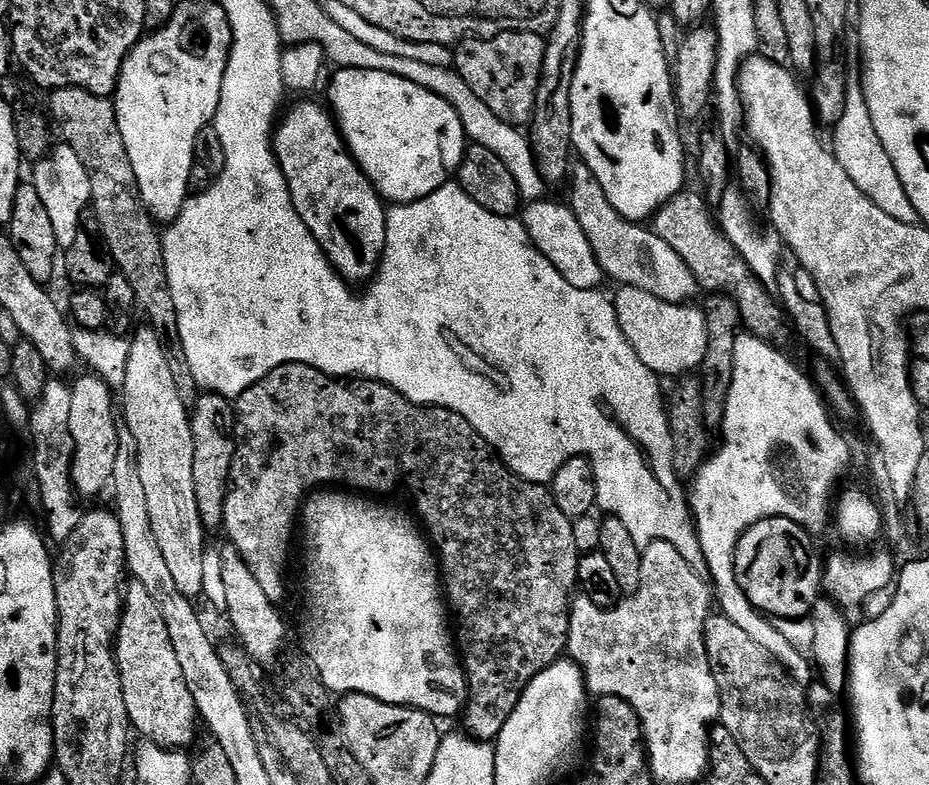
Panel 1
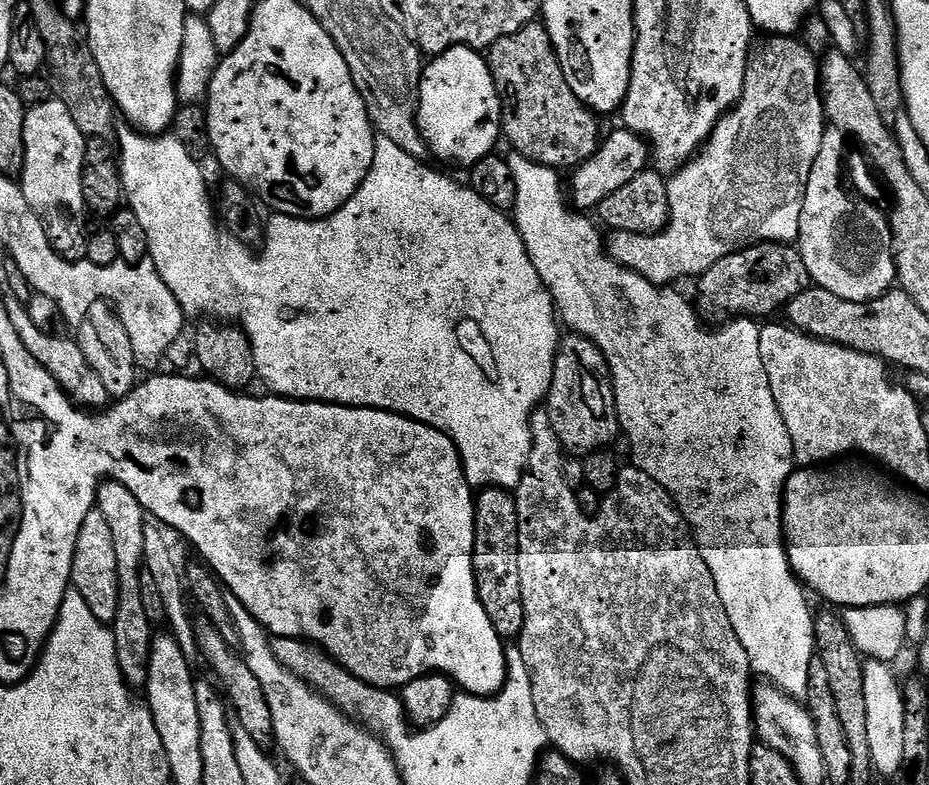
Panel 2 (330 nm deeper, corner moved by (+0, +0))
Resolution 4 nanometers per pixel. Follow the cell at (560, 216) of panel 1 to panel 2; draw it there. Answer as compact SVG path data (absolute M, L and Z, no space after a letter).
M769 35L759 44L760 41L751 49L746 66L744 93L736 107L717 122L715 130L708 137L707 144L700 149L699 153L668 180L668 199L674 203L672 213L668 216L668 225L665 226L663 232L657 232L655 236L643 236L633 232L609 231L607 233L608 255L614 262L618 262L621 268L627 268L629 272L646 278L652 284L672 286L675 285L675 280L680 280L683 276L699 278L706 270L710 270L710 266L714 266L714 262L722 262L722 258L741 252L743 248L749 248L755 244L792 244L799 241L802 202L806 198L806 182L810 182L810 170L814 166L814 158L818 158L818 150L822 150L822 138L826 127L824 97L820 94L820 66L817 57L799 39Z

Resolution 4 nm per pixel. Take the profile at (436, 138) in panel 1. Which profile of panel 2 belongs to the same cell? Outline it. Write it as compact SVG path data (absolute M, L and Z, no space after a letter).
M451 48L425 63L424 72L420 76L420 105L416 125L420 128L422 138L428 143L429 153L448 164L471 166L497 151L496 143L501 143L502 140L500 95L494 86L487 59L477 49Z

